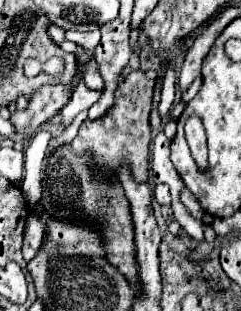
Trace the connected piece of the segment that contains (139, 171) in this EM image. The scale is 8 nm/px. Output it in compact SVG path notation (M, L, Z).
M141 70L132 71L116 90L116 104L100 120L86 120L80 126L78 136L72 140L76 154L90 152L94 166L110 172L120 170L120 162L126 162L132 168L136 182L148 180L148 156L150 156L150 114L155 80L148 79Z

